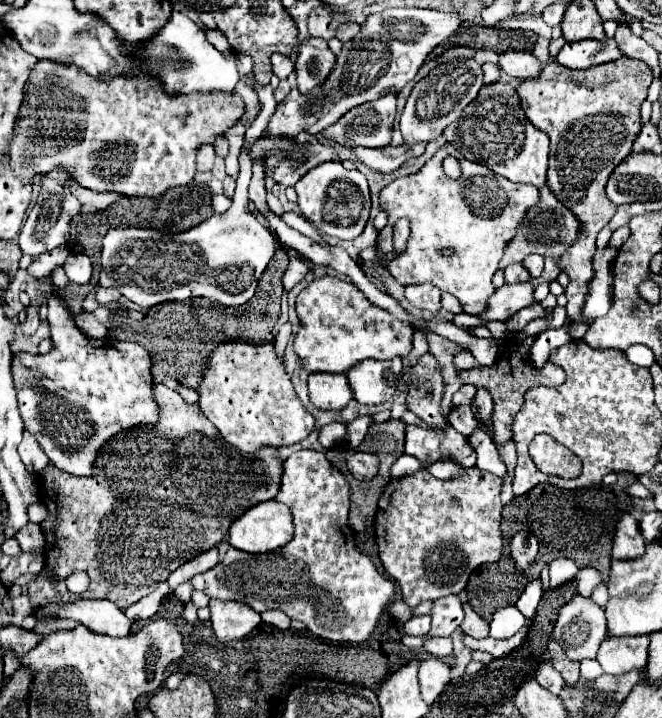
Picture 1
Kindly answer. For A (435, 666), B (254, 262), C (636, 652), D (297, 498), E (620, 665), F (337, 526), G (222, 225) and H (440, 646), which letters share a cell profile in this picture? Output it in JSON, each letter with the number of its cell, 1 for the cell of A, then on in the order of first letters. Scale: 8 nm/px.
{"A":1,"B":2,"C":3,"D":4,"E":3,"F":4,"G":2,"H":5}

